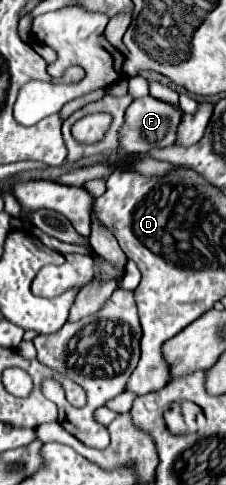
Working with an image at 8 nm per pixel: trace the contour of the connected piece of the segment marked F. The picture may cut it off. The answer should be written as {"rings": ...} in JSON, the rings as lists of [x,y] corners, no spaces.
{"rings":[[[143,96],[143,98],[133,100],[125,116],[127,116],[127,124],[123,126],[123,136],[121,136],[123,152],[149,152],[151,148],[163,148],[163,146],[175,144],[177,126],[183,118],[183,112],[179,106],[157,100],[153,96]]]}

